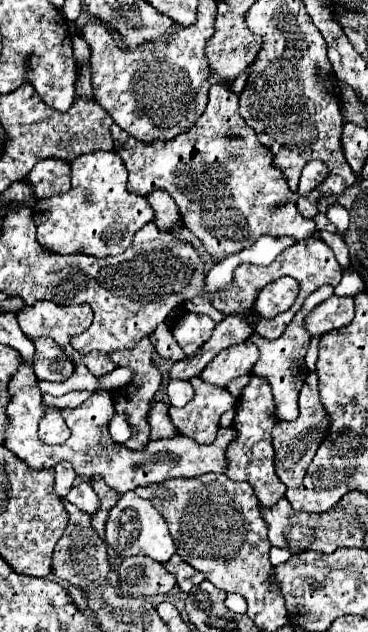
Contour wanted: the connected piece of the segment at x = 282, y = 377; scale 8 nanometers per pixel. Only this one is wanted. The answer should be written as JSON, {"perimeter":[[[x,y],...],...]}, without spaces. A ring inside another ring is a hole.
{"perimeter":[[[321,286],[319,290],[311,292],[299,314],[295,314],[295,318],[289,322],[287,330],[277,338],[277,340],[265,340],[265,338],[259,338],[259,336],[251,336],[251,344],[255,344],[259,348],[259,360],[255,362],[253,366],[253,374],[259,374],[259,376],[265,376],[273,388],[273,398],[275,398],[275,414],[279,420],[295,420],[297,414],[299,414],[299,408],[297,408],[297,396],[299,396],[299,390],[303,386],[303,380],[307,376],[307,366],[305,366],[305,352],[309,348],[309,340],[311,336],[305,332],[303,328],[303,318],[323,300],[331,298],[335,292],[333,286]]]}

